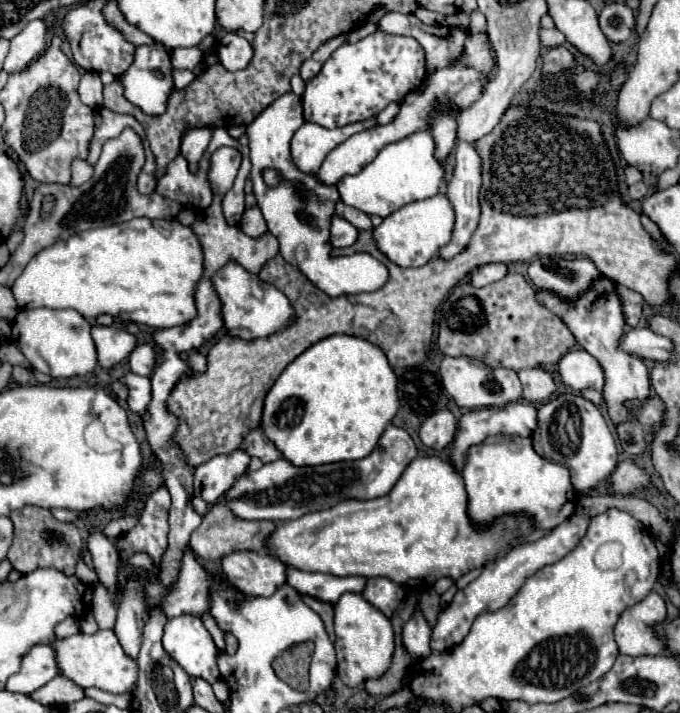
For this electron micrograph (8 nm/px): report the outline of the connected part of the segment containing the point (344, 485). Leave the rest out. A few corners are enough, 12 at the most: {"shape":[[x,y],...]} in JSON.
{"shape":[[389,424],[361,460],[245,472],[225,504],[245,520],[295,520],[385,496],[415,456]]}

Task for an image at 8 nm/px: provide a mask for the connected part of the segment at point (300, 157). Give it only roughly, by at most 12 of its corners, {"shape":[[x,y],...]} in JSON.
{"shape":[[375,118],[323,128],[305,122],[291,140],[291,158],[317,174],[325,156]]}

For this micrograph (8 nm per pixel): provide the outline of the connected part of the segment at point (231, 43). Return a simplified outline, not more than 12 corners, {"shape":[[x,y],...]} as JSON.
{"shape":[[221,32],[217,56],[227,70],[253,58],[251,44],[235,32]]}

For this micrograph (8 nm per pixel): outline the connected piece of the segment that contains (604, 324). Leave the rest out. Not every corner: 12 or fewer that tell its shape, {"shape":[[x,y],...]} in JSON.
{"shape":[[613,280],[577,300],[537,290],[605,372],[615,426],[651,394],[649,370],[619,348],[625,316]]}

